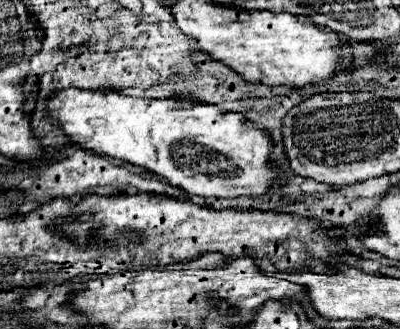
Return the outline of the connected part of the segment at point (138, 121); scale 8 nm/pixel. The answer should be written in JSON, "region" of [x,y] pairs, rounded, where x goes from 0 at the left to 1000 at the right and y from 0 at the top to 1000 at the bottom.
{"region":[[[163,271],[138,283],[118,331],[158,380],[163,404],[198,435],[203,447],[363,508],[368,520],[398,532],[418,556],[458,574],[478,599],[598,599],[598,593],[663,593],[693,544],[698,508],[673,502],[673,471],[683,453],[683,422],[668,398],[623,380],[603,343],[548,343],[538,319],[513,313],[468,313],[438,301],[358,301],[323,295],[293,277],[208,277],[208,271]]]}

